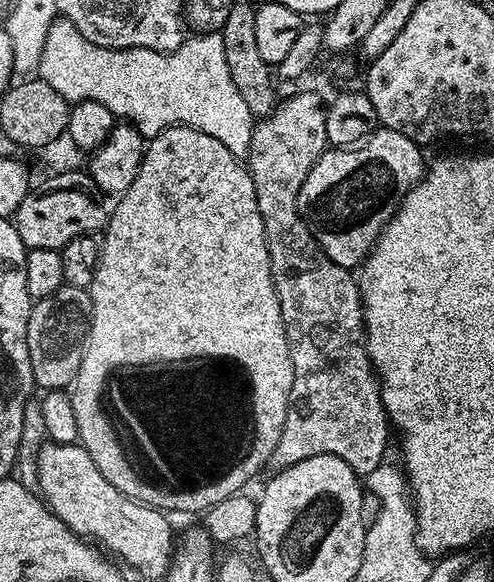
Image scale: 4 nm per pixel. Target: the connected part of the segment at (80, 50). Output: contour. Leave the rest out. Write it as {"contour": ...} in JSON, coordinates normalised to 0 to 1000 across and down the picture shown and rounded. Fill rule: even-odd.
{"contour":[[[130,29],[109,33],[95,64],[87,70],[83,103],[75,113],[79,132],[111,160],[119,160],[140,179],[168,174],[200,174],[225,187],[239,206],[259,208],[277,220],[285,237],[312,239],[336,218],[393,218],[435,242],[451,242],[474,270],[494,275],[504,263],[516,199],[492,174],[490,162],[468,136],[453,91],[451,64],[445,57],[399,57],[377,65],[352,88],[308,88],[259,81],[202,81],[176,70],[148,46],[146,36]]]}

